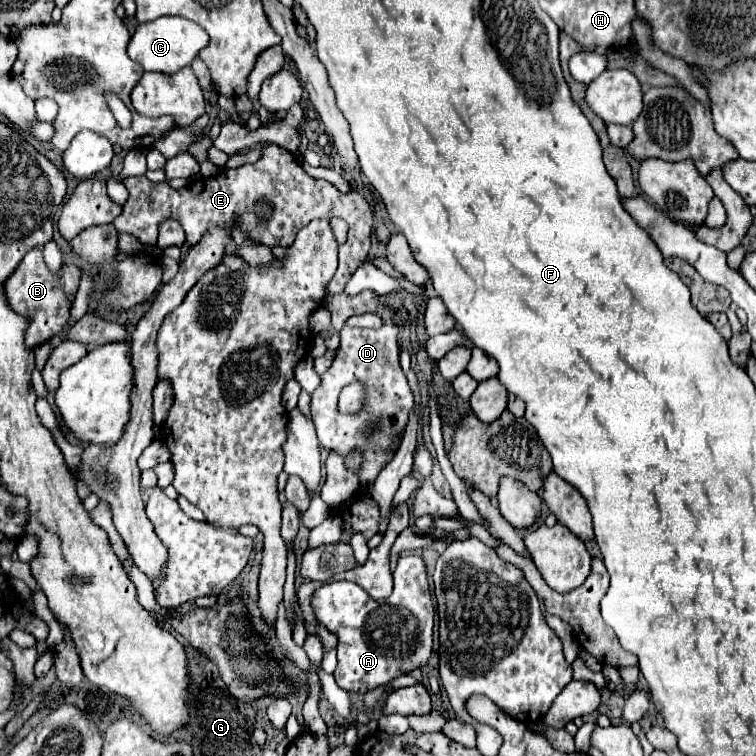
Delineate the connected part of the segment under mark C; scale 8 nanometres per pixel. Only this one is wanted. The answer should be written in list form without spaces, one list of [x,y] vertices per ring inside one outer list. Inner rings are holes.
[[[167,15],[167,17],[157,17],[155,21],[137,25],[137,29],[129,41],[127,53],[145,71],[177,73],[179,69],[187,67],[193,61],[193,57],[207,45],[207,41],[209,41],[207,33],[199,25],[195,25],[193,21]]]

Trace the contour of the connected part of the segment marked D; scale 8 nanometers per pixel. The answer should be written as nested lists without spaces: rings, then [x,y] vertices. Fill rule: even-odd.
[[[399,317],[383,321],[381,329],[343,327],[337,357],[333,359],[331,367],[321,375],[321,387],[311,395],[311,413],[315,429],[319,433],[319,443],[327,451],[333,451],[341,457],[347,457],[347,453],[353,451],[363,455],[363,461],[357,469],[361,489],[369,489],[377,473],[395,457],[399,435],[405,431],[409,415],[415,409],[413,391],[399,365],[397,333]],[[351,381],[359,381],[365,387],[365,407],[357,413],[341,413],[337,407],[337,399],[341,389]],[[371,417],[383,421],[383,435],[373,433],[369,425]]]

